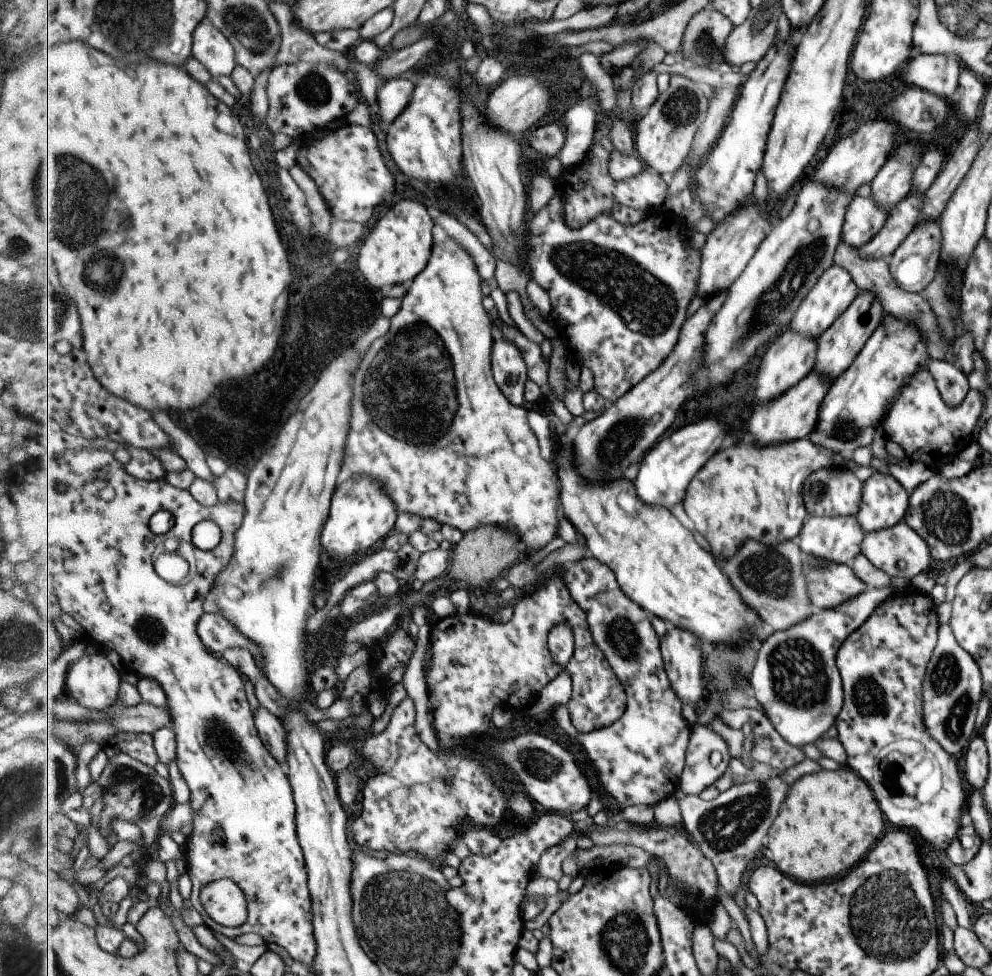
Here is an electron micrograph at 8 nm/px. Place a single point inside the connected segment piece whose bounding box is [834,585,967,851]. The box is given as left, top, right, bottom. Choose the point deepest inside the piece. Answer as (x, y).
(915, 783)

